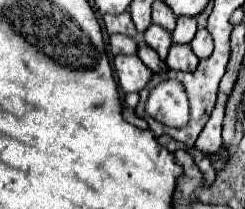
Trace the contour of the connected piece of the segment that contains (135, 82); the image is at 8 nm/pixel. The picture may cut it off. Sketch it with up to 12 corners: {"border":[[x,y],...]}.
{"border":[[114,56],[126,94],[140,92],[152,76],[138,56]]}

